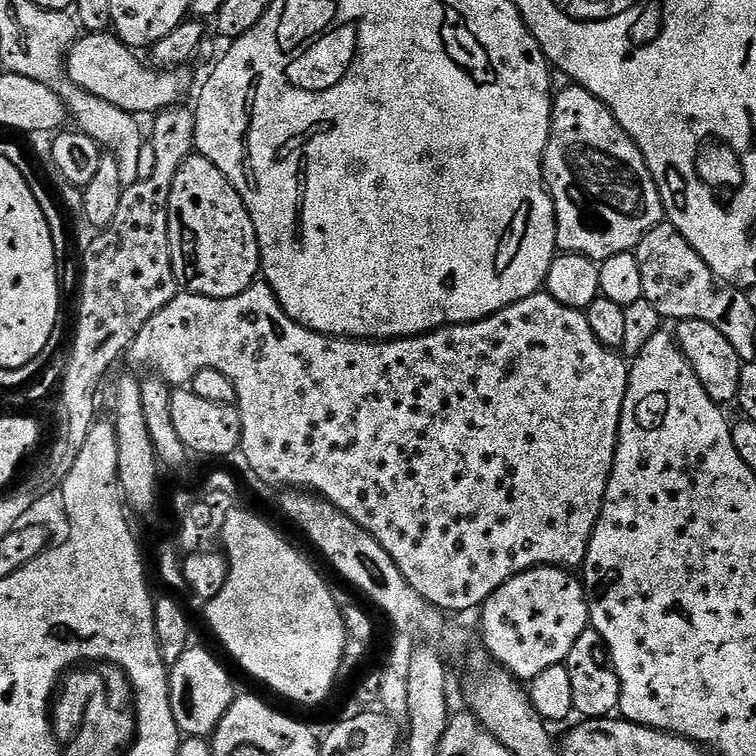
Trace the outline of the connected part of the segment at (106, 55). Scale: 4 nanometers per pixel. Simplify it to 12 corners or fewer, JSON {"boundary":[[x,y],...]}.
{"boundary":[[111,31],[81,35],[66,71],[133,114],[177,107],[180,70],[139,60]]}

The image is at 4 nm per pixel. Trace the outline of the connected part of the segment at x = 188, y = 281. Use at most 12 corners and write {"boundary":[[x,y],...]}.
{"boundary":[[204,156],[170,186],[168,241],[185,292],[234,298],[260,247],[234,186]]}

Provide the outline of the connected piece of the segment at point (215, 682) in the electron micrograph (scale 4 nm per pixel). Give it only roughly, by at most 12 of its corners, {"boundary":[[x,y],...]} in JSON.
{"boundary":[[190,646],[170,666],[174,722],[208,738],[238,695],[228,672]]}

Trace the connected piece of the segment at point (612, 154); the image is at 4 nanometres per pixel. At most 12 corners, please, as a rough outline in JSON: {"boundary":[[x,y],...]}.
{"boundary":[[590,90],[554,96],[544,187],[556,246],[603,262],[665,219]]}

